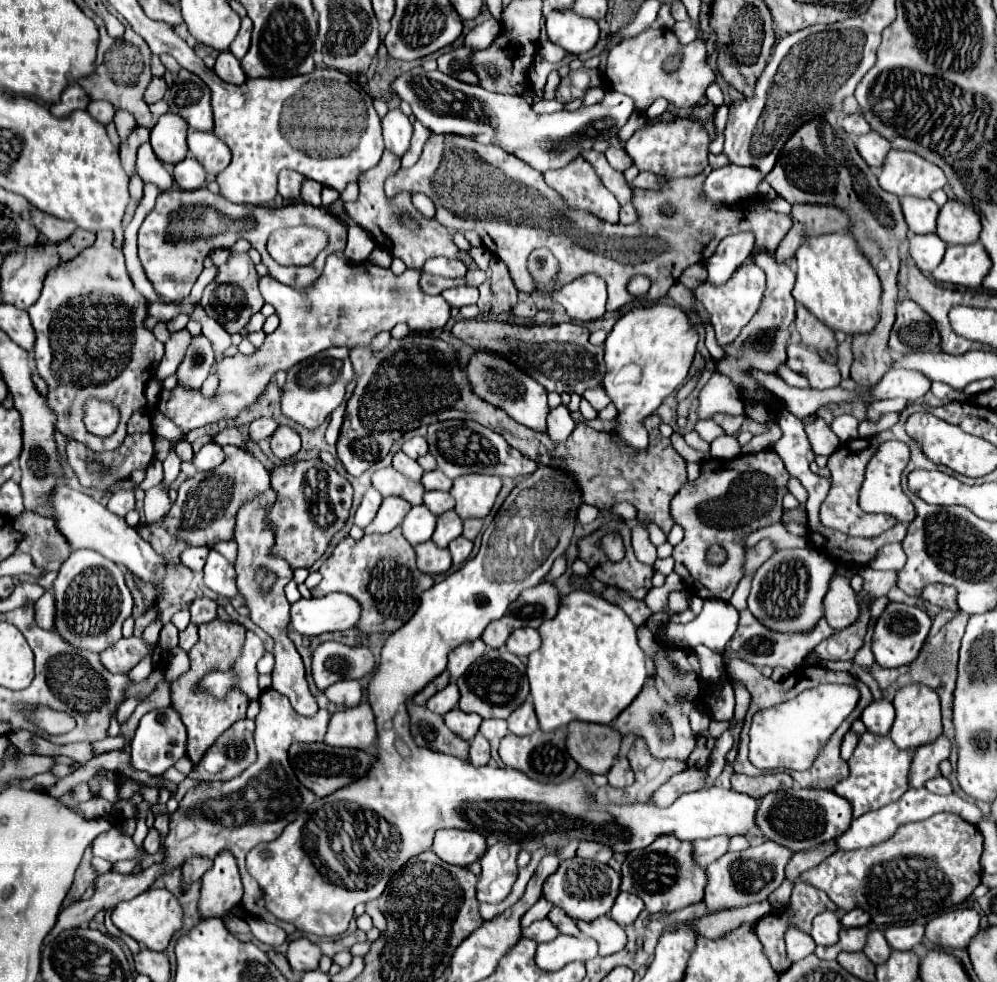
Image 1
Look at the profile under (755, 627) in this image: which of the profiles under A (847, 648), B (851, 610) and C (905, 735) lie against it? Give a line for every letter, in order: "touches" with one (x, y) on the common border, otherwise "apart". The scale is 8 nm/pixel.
A: touches (823, 640)
B: touches (829, 624)
C: apart

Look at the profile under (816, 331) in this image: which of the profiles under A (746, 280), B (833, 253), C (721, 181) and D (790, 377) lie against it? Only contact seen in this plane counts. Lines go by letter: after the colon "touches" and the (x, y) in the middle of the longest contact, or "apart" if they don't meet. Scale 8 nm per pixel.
A: apart
B: touches (816, 316)
C: apart
D: apart

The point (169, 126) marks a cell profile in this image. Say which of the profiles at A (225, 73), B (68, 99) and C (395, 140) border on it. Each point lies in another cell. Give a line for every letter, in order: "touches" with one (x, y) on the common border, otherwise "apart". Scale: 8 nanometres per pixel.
A: apart
B: apart
C: apart

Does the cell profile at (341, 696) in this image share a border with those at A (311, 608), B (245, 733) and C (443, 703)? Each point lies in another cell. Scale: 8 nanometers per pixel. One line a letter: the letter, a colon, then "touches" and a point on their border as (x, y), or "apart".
A: apart
B: apart
C: apart

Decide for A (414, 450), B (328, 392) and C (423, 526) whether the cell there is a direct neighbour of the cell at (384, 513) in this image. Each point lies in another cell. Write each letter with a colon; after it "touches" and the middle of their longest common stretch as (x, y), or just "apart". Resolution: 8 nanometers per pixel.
A: apart
B: apart
C: touches (405, 516)

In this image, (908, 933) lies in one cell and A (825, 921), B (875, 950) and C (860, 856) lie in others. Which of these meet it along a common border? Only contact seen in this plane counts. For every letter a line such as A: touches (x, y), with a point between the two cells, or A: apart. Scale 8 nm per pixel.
A: apart
B: touches (886, 940)
C: touches (901, 925)

